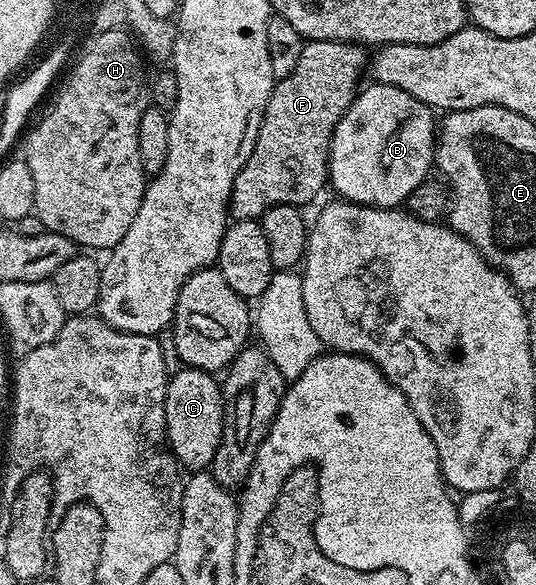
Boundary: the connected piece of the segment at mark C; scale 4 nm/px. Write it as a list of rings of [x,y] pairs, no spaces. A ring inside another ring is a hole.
[[[181,368],[168,379],[166,432],[172,455],[188,472],[211,467],[224,435],[224,392],[217,375],[206,370]]]

